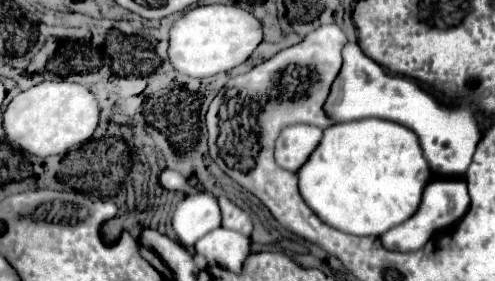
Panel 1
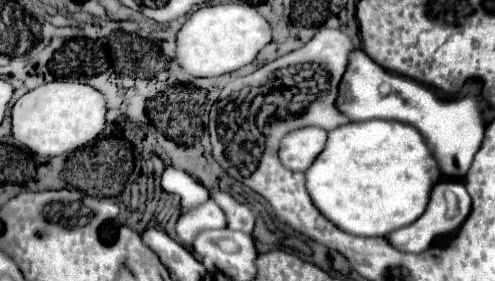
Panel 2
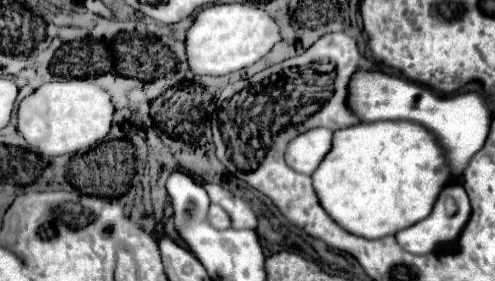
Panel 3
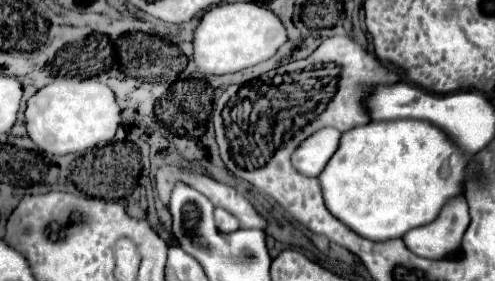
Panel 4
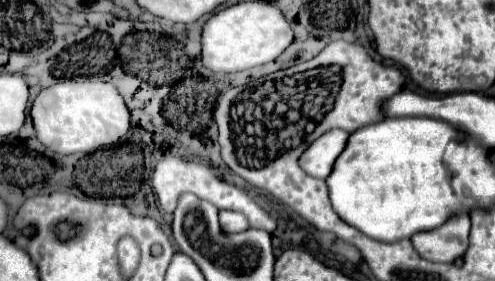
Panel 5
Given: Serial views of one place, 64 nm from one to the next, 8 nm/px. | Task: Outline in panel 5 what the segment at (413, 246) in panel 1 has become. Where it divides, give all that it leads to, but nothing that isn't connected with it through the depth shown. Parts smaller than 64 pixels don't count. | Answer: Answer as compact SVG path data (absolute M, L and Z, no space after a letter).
M466 214L454 216L444 226L430 232L418 232L412 236L416 252L430 262L454 262L464 258L468 250L470 218Z

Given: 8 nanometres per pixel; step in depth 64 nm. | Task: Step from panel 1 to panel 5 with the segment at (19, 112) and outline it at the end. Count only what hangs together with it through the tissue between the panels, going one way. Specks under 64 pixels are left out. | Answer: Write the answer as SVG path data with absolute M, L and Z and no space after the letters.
M94 76L64 80L50 88L44 88L30 110L30 116L36 126L38 140L58 154L90 154L100 148L110 148L120 144L122 136L130 130L130 110L110 82L102 82Z

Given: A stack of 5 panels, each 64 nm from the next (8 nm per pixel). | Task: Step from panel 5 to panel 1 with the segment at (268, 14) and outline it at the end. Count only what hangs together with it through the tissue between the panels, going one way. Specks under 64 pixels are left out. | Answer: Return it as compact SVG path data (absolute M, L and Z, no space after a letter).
M208 4L188 10L170 30L168 56L172 66L192 78L214 76L244 64L262 42L260 20L240 6Z

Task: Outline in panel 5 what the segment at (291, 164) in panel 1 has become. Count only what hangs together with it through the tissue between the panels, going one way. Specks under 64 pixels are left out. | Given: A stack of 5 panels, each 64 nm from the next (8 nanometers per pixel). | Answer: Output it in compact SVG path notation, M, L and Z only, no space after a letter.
M332 130L326 132L322 138L318 138L300 158L300 166L314 178L326 178L330 176L336 158L346 148L350 132L346 130Z

